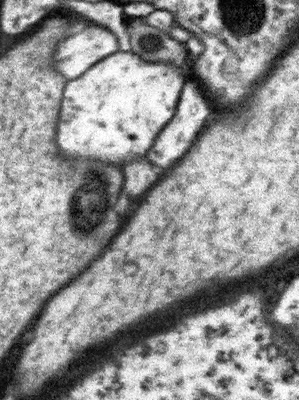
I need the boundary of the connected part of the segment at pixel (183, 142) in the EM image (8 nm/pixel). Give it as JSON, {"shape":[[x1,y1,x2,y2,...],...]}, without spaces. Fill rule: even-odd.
{"shape":[[199,81,187,83,187,95,183,95,183,103,179,103,175,123,162,131,149,153,151,163,171,169,197,141,197,135,211,115,209,100,202,86]]}

